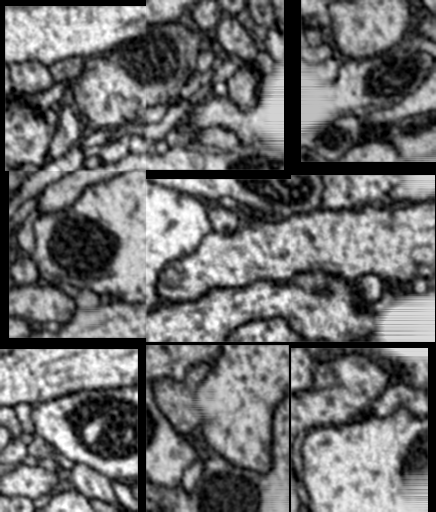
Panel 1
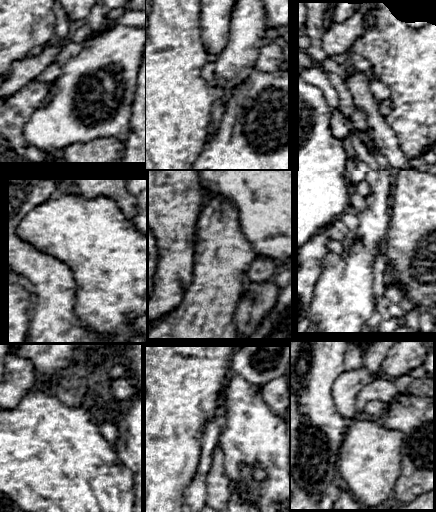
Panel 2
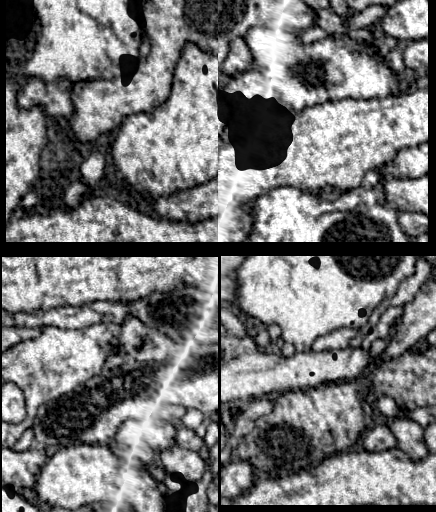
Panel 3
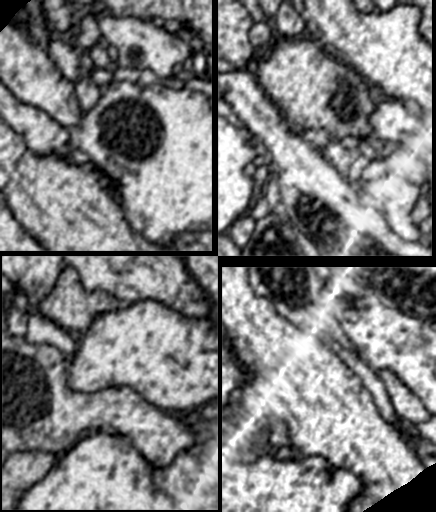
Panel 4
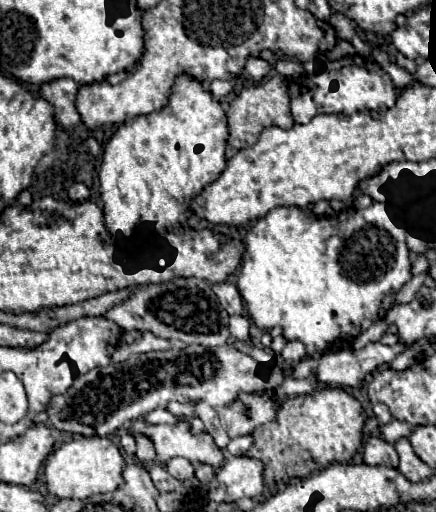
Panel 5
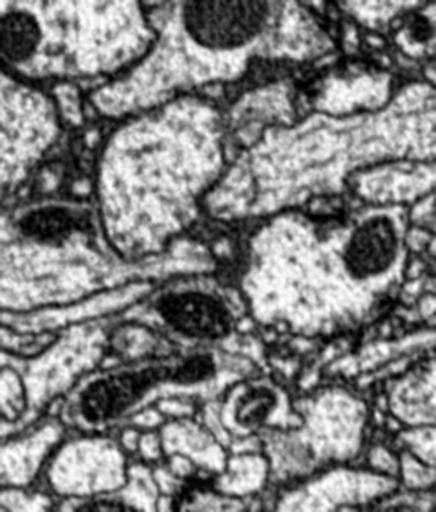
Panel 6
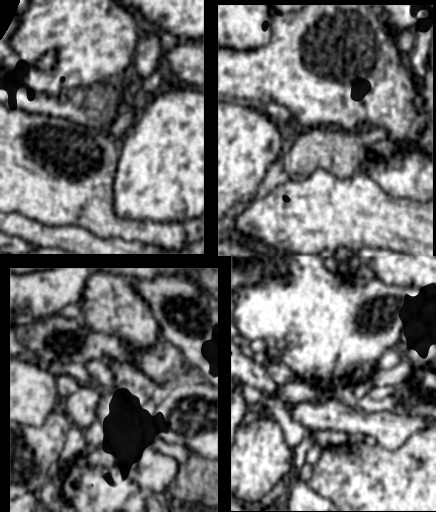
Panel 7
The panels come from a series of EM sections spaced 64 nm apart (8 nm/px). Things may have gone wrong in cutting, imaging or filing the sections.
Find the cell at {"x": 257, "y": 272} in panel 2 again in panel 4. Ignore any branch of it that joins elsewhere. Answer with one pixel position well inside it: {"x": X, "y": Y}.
{"x": 241, "y": 229}

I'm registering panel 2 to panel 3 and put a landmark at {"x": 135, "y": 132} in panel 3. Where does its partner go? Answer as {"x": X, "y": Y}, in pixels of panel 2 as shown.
{"x": 90, "y": 309}

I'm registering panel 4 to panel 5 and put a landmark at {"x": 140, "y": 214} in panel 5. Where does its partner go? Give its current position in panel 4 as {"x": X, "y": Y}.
{"x": 226, "y": 359}

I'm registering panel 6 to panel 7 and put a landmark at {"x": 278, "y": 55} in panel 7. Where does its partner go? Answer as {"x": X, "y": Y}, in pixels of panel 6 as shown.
{"x": 177, "y": 45}

